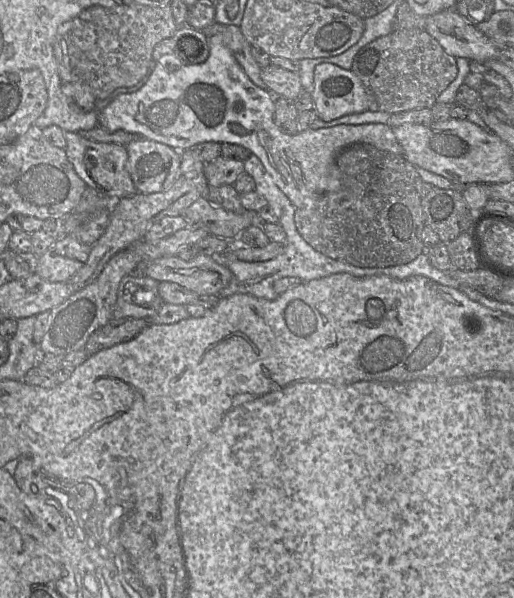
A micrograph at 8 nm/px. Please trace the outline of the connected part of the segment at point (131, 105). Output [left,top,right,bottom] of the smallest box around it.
[98,34,403,208]

